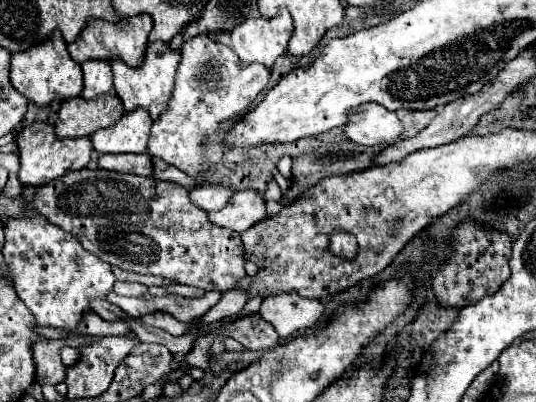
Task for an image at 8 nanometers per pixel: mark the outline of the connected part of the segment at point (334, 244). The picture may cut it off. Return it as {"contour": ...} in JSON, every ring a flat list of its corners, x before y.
{"contour":[[337,229,337,233,333,233,333,237,329,237,329,249,331,253,343,257,343,259,353,259,357,255,357,239,353,237,353,233,345,233,341,229]]}

